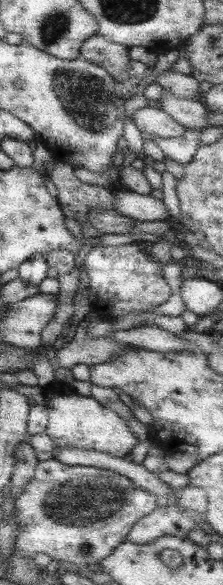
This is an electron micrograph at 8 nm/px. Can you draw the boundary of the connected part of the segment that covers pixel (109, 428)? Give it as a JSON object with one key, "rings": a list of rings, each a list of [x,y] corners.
{"rings":[[[57,394],[47,401],[46,406],[48,411],[46,434],[53,440],[56,449],[74,446],[83,450],[109,453],[115,458],[121,458],[125,457],[139,443],[121,416],[104,407],[92,397]]]}

